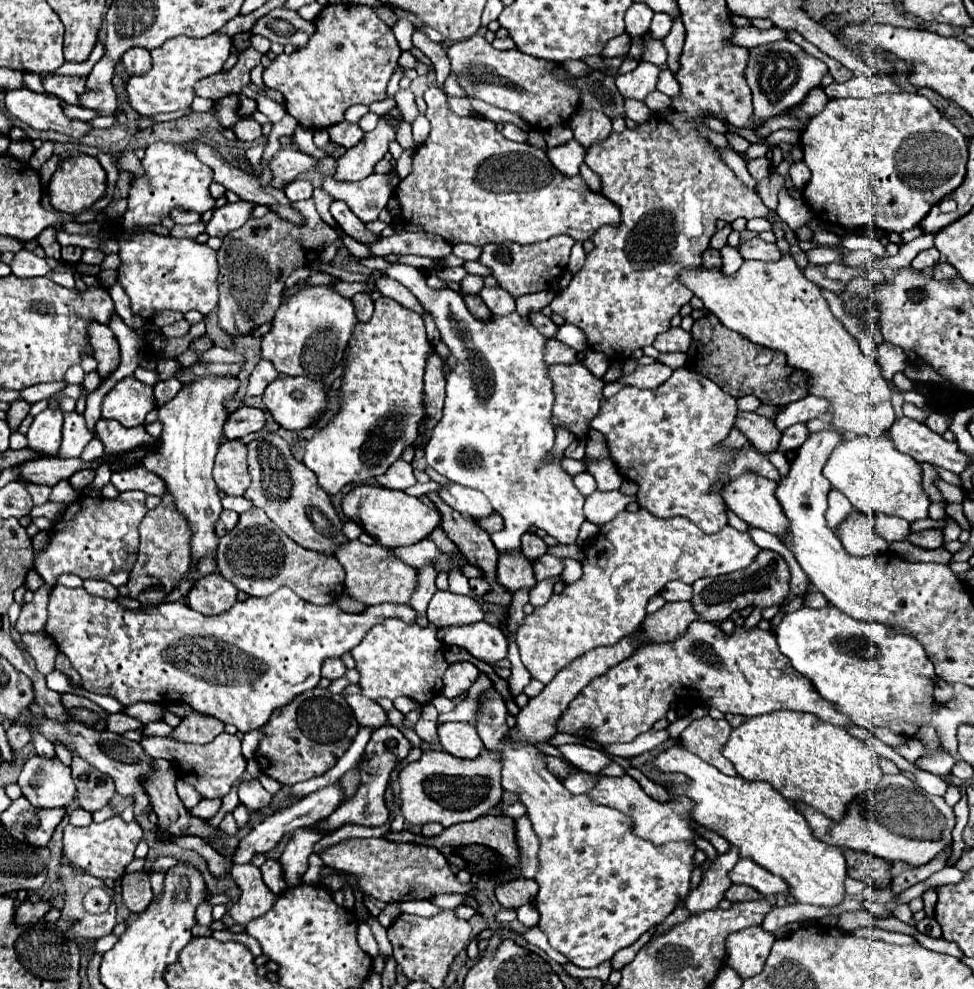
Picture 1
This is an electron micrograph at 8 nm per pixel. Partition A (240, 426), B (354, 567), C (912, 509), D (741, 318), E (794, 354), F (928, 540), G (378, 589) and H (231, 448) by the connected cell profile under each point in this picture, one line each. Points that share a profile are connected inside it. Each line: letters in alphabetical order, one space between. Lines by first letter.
A
B G
C
D E
F
H

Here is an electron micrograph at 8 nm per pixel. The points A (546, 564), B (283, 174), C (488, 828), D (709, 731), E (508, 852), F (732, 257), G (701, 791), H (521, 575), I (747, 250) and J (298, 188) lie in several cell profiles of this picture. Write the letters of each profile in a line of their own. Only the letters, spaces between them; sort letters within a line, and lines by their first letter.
A
B
C E
D
F
G
H
I
J

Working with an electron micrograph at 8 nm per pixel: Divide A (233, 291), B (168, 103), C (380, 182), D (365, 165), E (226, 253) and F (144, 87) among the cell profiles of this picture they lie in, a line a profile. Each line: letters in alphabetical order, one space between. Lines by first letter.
A E
B F
C
D

